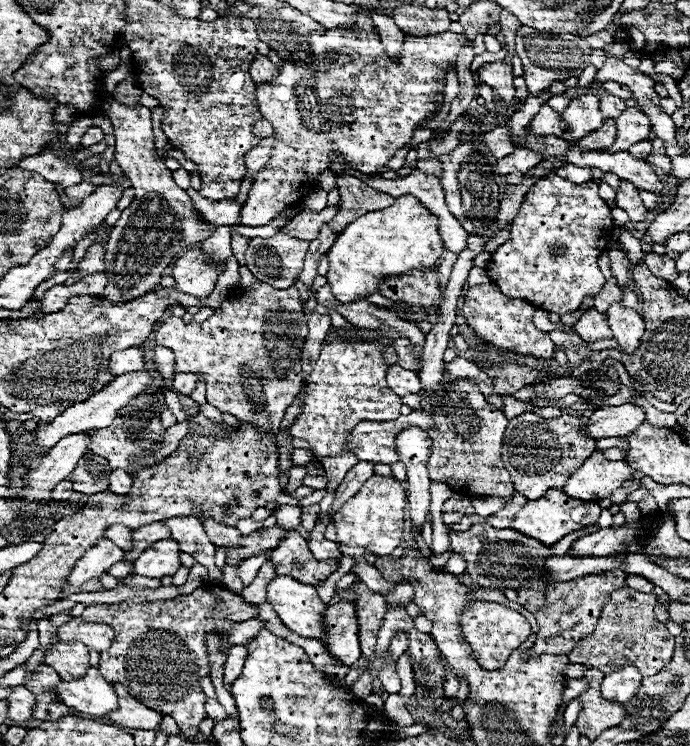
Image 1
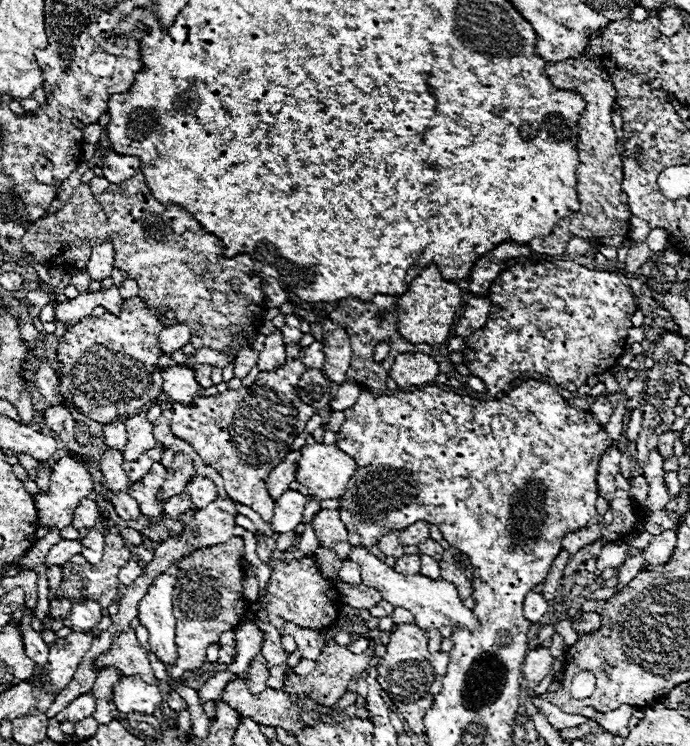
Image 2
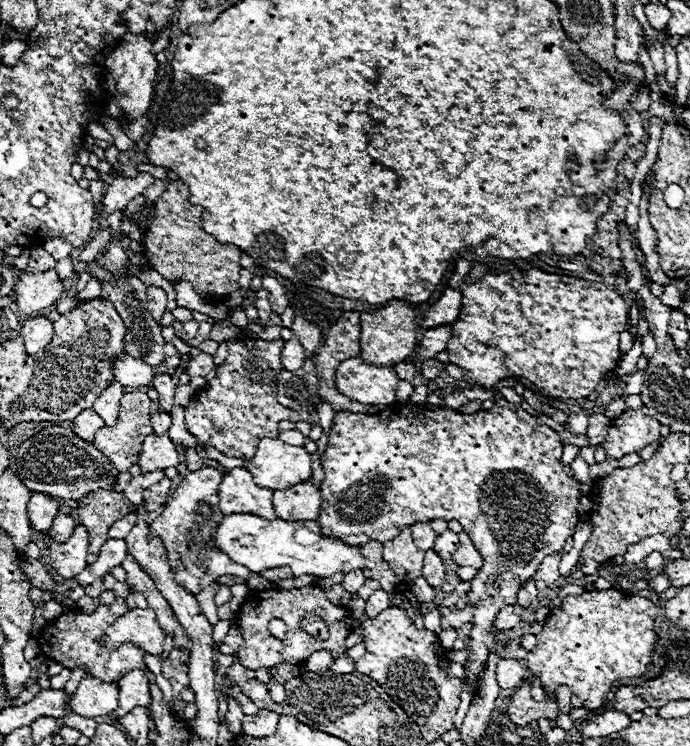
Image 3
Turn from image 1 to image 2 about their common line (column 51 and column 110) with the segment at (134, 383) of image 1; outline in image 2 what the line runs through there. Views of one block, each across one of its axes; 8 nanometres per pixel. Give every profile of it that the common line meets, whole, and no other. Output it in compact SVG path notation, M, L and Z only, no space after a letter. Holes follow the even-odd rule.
M114 420L114 422L106 424L106 426L104 426L104 442L106 442L112 450L118 450L118 452L122 454L124 448L126 448L126 442L128 442L128 432L126 432L124 422Z

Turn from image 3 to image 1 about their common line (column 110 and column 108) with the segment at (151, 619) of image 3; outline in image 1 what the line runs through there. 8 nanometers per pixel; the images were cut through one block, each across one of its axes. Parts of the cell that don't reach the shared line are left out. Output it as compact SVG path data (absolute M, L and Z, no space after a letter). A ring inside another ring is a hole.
M72 618L56 630L64 642L82 642L88 648L104 652L114 642L114 630L102 622L86 622L84 618Z

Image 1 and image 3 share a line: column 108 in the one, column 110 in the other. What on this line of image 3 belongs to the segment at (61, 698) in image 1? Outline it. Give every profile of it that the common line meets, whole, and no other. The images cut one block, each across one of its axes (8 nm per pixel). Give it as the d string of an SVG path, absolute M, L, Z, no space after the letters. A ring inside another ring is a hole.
M84 676L70 698L70 708L74 714L84 718L106 716L118 708L118 686L116 682L102 682L92 676Z

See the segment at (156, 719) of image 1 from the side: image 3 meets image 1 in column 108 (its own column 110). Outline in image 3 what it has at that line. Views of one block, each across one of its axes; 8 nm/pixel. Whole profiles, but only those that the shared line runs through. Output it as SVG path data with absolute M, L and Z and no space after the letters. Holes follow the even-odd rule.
M132 670L118 680L118 708L110 712L110 718L118 720L136 706L150 706L148 680L142 670Z

